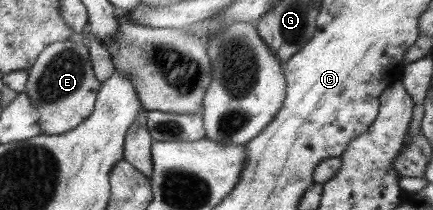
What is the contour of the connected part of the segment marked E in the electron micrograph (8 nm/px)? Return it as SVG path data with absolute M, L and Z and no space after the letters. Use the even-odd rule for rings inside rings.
M71 37L49 44L40 52L28 68L23 93L37 110L42 135L61 135L78 127L90 116L100 87L81 37Z

